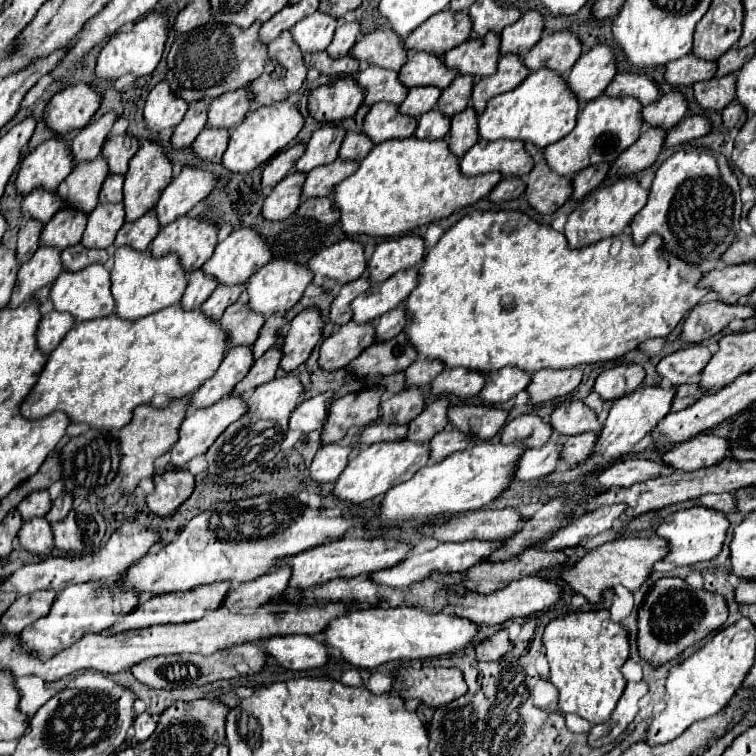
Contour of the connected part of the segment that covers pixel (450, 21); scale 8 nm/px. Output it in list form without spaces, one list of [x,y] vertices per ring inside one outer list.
[[[442,10],[442,14],[436,14],[436,18],[430,18],[430,22],[418,26],[418,30],[414,30],[414,34],[404,40],[404,46],[410,52],[428,52],[442,56],[458,44],[466,42],[470,38],[470,30],[472,22],[468,12],[452,14],[448,10]]]

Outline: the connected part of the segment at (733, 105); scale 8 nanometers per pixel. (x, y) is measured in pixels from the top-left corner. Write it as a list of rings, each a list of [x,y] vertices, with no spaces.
[[[730,102],[730,104],[722,110],[722,126],[724,126],[726,130],[742,128],[744,122],[746,122],[746,112],[742,110],[742,106],[738,106],[738,102]]]

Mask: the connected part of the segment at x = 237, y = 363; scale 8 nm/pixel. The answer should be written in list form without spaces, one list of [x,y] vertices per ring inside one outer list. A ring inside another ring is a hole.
[[[234,346],[226,352],[224,360],[220,362],[216,374],[208,378],[194,394],[188,398],[190,408],[206,408],[214,402],[222,400],[226,394],[232,392],[232,388],[242,380],[250,366],[252,366],[252,352],[250,346]]]

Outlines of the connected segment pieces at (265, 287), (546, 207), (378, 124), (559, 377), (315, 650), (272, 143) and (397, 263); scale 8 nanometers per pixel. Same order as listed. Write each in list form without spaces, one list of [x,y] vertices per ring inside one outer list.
[[[270,260],[266,266],[262,266],[256,274],[250,276],[250,280],[246,282],[246,292],[250,296],[248,306],[252,312],[262,314],[262,316],[274,316],[280,314],[284,316],[300,298],[302,292],[306,290],[306,286],[312,282],[312,272],[308,268],[300,268],[296,262],[290,260]]]
[[[524,142],[524,150],[532,156],[534,168],[526,178],[526,198],[534,212],[548,216],[556,212],[572,194],[572,182],[568,178],[562,178],[546,166],[542,158],[542,150],[534,150],[528,142]]]
[[[374,104],[364,118],[362,132],[374,142],[380,144],[384,140],[394,138],[410,138],[416,130],[416,120],[410,116],[402,116],[398,106],[394,104]]]
[[[580,368],[570,370],[540,370],[532,376],[526,392],[532,404],[542,404],[558,396],[570,394],[582,380]]]
[[[274,636],[264,640],[266,654],[290,670],[322,668],[328,660],[328,646],[312,636]]]
[[[290,102],[272,104],[272,106],[258,108],[254,112],[248,112],[244,122],[230,132],[230,142],[222,156],[224,168],[228,172],[252,172],[252,170],[260,168],[264,162],[268,162],[274,154],[282,152],[284,146],[296,138],[302,124],[304,124],[304,120],[302,120],[298,108]]]
[[[416,234],[384,240],[376,246],[372,258],[368,260],[368,278],[378,284],[394,276],[400,270],[414,268],[424,258],[424,240]]]

